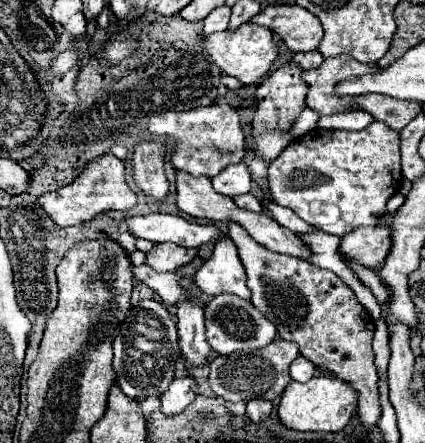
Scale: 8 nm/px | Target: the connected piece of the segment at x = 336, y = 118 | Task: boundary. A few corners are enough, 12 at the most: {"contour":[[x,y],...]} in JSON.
{"contour":[[365,111],[327,115],[319,129],[357,131],[373,123]]}

